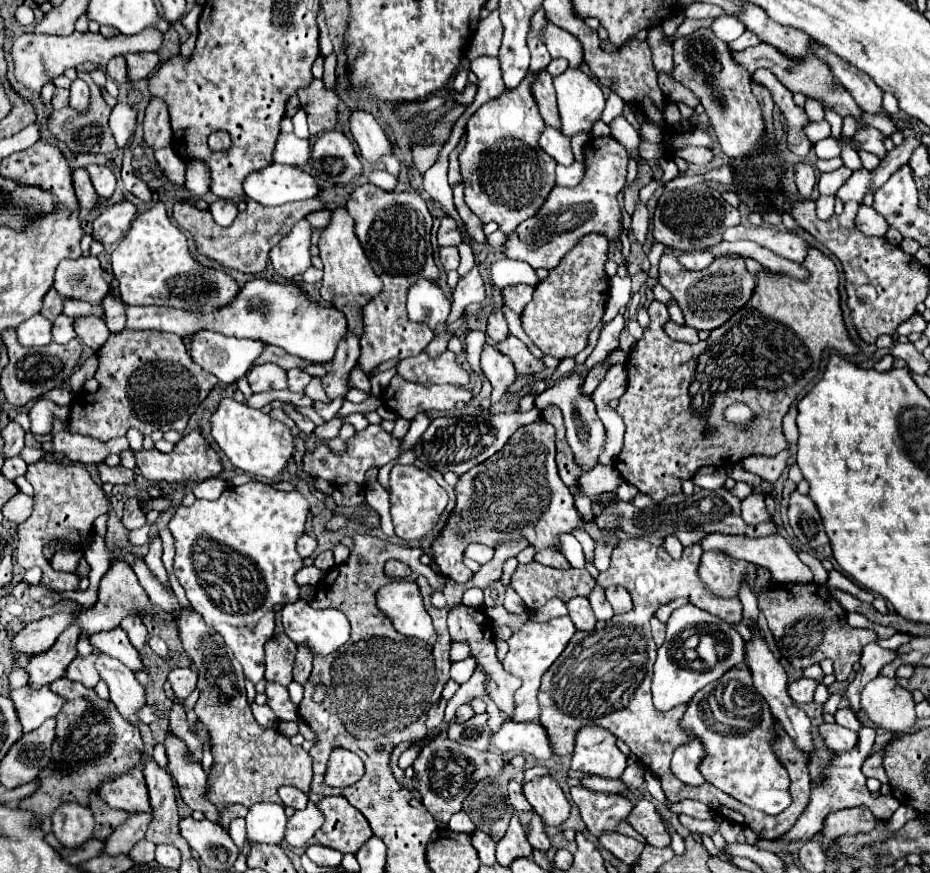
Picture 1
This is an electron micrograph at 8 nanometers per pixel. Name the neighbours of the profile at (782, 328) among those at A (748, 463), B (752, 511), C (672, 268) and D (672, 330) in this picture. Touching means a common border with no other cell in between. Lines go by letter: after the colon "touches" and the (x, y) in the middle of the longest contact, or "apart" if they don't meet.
A: touches (764, 454)
B: apart
C: touches (741, 308)
D: touches (675, 338)

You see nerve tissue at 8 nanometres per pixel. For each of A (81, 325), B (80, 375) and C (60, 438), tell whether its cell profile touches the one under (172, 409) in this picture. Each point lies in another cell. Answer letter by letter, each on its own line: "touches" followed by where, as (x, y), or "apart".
A: touches (104, 343)
B: touches (98, 364)
C: touches (95, 438)

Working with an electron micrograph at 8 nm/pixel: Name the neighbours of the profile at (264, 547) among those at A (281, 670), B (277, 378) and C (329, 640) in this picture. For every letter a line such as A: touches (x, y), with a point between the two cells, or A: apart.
A: touches (264, 655)
B: apart
C: touches (291, 602)

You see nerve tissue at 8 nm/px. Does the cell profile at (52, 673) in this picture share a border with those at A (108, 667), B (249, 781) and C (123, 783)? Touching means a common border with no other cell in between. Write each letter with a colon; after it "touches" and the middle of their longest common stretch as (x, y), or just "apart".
A: apart
B: apart
C: apart

